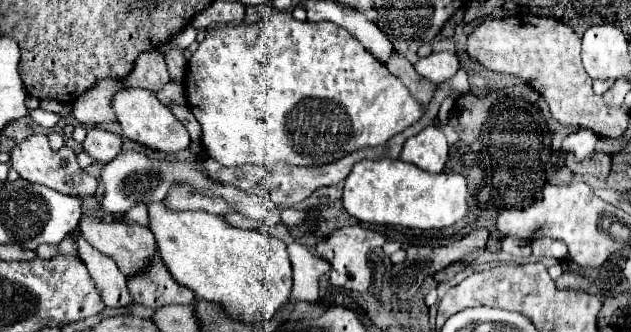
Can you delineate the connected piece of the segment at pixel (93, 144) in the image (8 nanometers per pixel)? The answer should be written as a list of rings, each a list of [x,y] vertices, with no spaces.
[[[101,127],[87,129],[87,137],[83,141],[83,151],[97,163],[109,163],[121,151],[121,137],[109,133]]]

